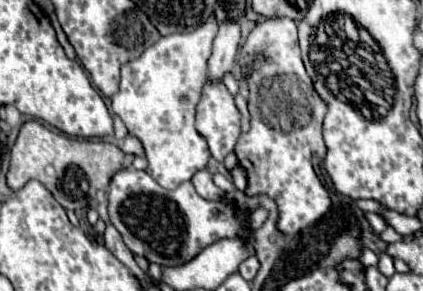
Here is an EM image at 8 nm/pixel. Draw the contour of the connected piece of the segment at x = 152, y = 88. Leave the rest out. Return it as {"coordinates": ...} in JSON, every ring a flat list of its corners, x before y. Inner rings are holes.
{"coordinates":[[209,19,193,33,161,37,141,57,121,67,121,85,111,97,113,111,123,119,129,133,143,143,149,161,147,173,161,187,175,189,183,181,191,181,211,157,207,141,195,129,195,107,207,81,207,59,215,35,215,19]]}

